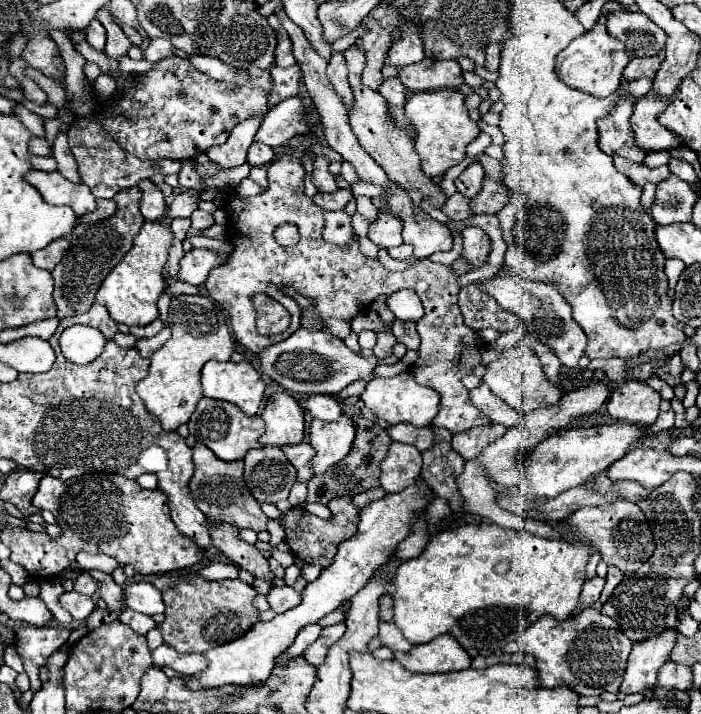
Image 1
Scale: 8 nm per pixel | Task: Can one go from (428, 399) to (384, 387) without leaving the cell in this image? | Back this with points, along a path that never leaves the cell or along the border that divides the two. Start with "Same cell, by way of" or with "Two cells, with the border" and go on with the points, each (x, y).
Same cell, by way of (394, 400)

